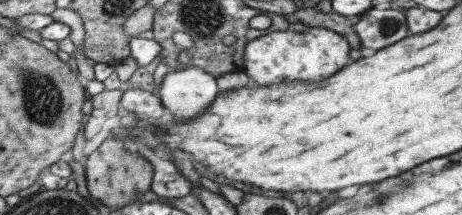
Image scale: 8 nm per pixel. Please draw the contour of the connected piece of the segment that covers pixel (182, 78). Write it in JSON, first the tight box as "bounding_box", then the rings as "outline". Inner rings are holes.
{"bounding_box":[155,66,217,119],"outline":[[[195,66],[169,69],[155,91],[175,119],[191,119],[205,111],[217,95],[215,78]]]}

